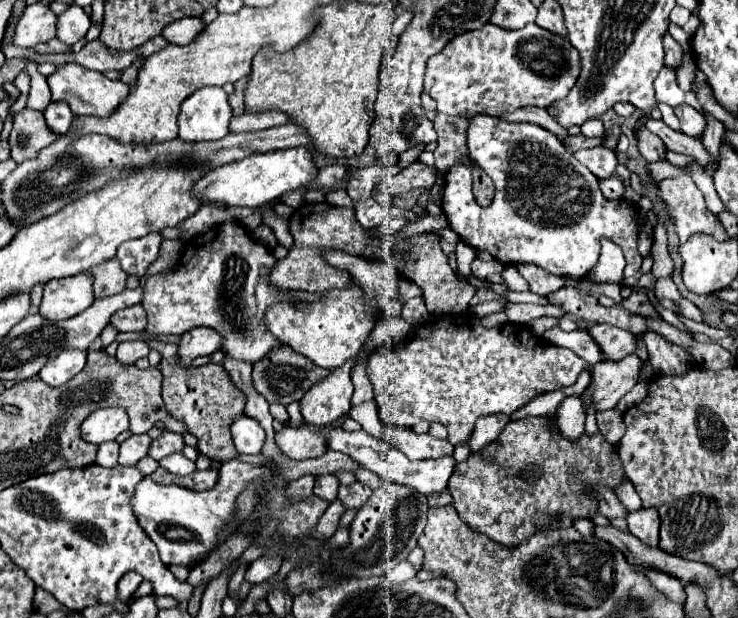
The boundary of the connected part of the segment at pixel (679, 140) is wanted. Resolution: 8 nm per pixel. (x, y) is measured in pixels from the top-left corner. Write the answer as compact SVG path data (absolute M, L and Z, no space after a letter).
M649 119L645 123L645 127L653 133L657 133L661 139L665 139L665 145L669 151L675 151L675 153L683 153L683 155L691 155L695 157L695 161L699 165L703 163L709 163L709 155L707 151L703 151L703 145L701 141L697 141L695 137L689 137L685 133L679 133L679 131L673 131L671 127L667 127L663 121L655 121L655 119Z

